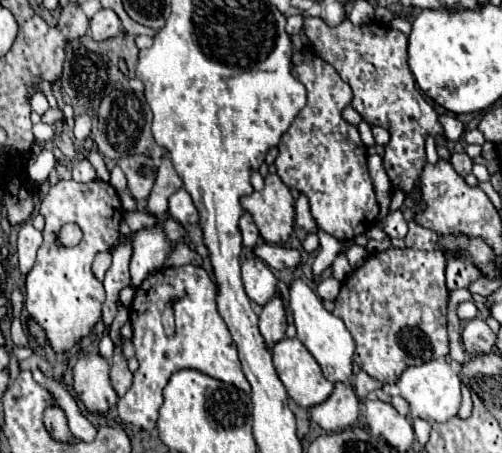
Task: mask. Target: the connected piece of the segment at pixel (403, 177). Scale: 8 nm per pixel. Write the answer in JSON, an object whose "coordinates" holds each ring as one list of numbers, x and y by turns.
{"coordinates":[[306,17,304,33,310,45,316,49,318,57,330,63,338,71,338,75,346,83,350,83,354,91,352,107,362,115,362,119,370,125,380,125,390,131,392,137,386,145,384,169,394,189,410,193,422,173,422,167,426,165,424,137,428,133,442,135,442,125,438,123,436,109,426,103,408,69,406,35,384,23,380,25,378,21,352,25,346,19,338,27,328,27,320,17]]}

